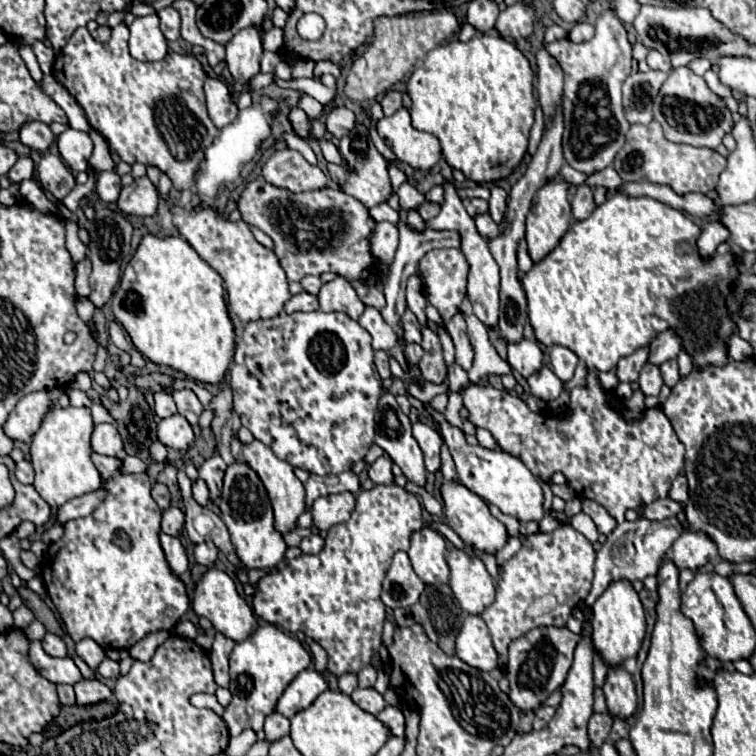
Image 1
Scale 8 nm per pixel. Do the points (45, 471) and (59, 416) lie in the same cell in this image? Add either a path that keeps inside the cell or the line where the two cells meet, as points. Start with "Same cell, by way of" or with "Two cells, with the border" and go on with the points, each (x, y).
Same cell, by way of (64, 446)

